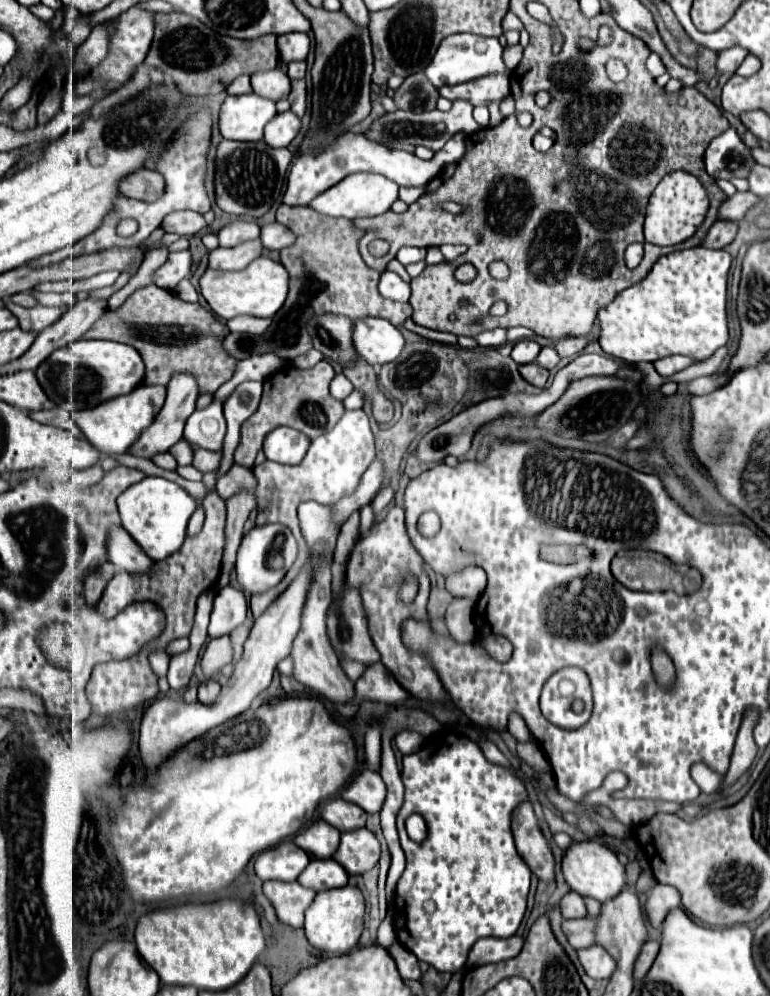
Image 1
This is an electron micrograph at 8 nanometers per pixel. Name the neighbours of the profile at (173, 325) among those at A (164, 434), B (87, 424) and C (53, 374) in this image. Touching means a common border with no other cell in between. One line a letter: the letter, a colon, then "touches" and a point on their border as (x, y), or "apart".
A: touches (191, 375)
B: touches (153, 384)
C: touches (138, 354)

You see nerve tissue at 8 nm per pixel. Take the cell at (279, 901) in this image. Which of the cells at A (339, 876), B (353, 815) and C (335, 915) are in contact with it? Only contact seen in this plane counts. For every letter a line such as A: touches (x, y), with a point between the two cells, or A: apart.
A: touches (305, 886)
B: apart
C: touches (306, 909)

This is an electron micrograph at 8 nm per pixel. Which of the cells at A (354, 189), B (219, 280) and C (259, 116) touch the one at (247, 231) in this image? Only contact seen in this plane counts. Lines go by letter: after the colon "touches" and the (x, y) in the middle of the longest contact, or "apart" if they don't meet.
A: apart
B: apart
C: apart

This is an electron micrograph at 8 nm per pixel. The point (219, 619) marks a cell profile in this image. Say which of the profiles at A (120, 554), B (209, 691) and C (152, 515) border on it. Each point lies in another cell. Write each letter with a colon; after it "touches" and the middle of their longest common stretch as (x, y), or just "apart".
A: apart
B: apart
C: apart

